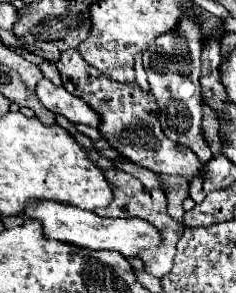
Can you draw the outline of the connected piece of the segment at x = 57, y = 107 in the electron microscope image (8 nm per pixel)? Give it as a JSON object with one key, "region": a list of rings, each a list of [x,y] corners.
{"region":[[[40,80],[36,86],[36,94],[40,102],[54,114],[62,114],[74,124],[86,124],[92,128],[100,126],[100,118],[96,116],[96,112],[88,108],[86,102],[66,92],[62,86],[54,86],[50,80]]]}

